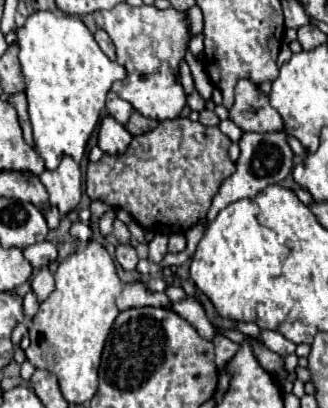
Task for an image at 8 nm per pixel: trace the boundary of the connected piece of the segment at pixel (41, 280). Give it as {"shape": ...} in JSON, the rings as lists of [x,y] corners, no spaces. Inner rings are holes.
{"shape":[[[42,267],[42,269],[32,277],[32,291],[34,291],[38,303],[46,301],[48,295],[52,293],[52,289],[54,289],[54,277],[52,277],[52,273],[48,271],[48,267]]]}

